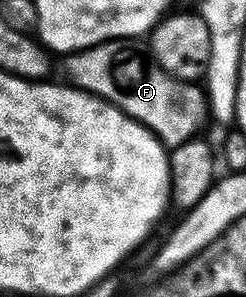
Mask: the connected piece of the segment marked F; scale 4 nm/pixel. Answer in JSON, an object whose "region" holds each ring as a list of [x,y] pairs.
{"region":[[[126,39],[106,40],[93,45],[92,48],[83,48],[80,52],[68,55],[66,57],[68,78],[66,77],[66,79],[73,82],[74,87],[81,88],[92,96],[107,100],[114,108],[124,112],[138,124],[145,125],[158,138],[159,143],[168,150],[196,139],[200,135],[198,132],[202,130],[203,123],[209,120],[208,97],[205,95],[204,89],[195,82],[176,80],[168,72],[161,70],[158,64],[148,62],[145,56],[145,61],[143,61],[142,54],[131,44],[134,43],[128,42]]]}

